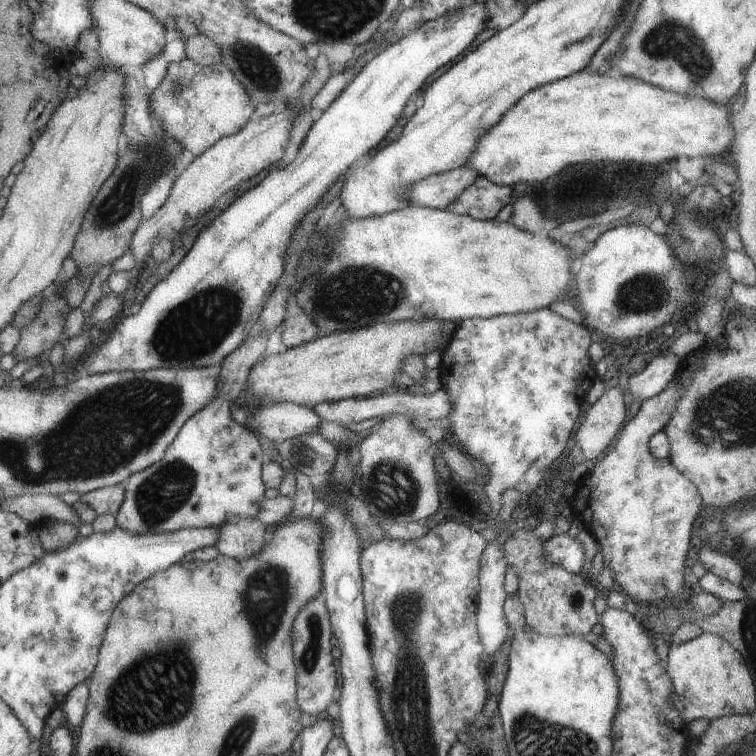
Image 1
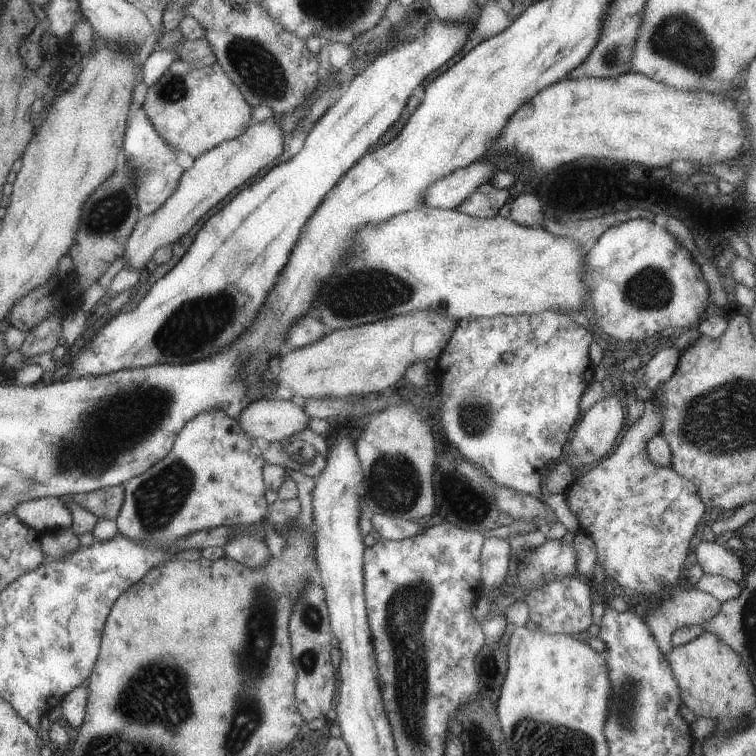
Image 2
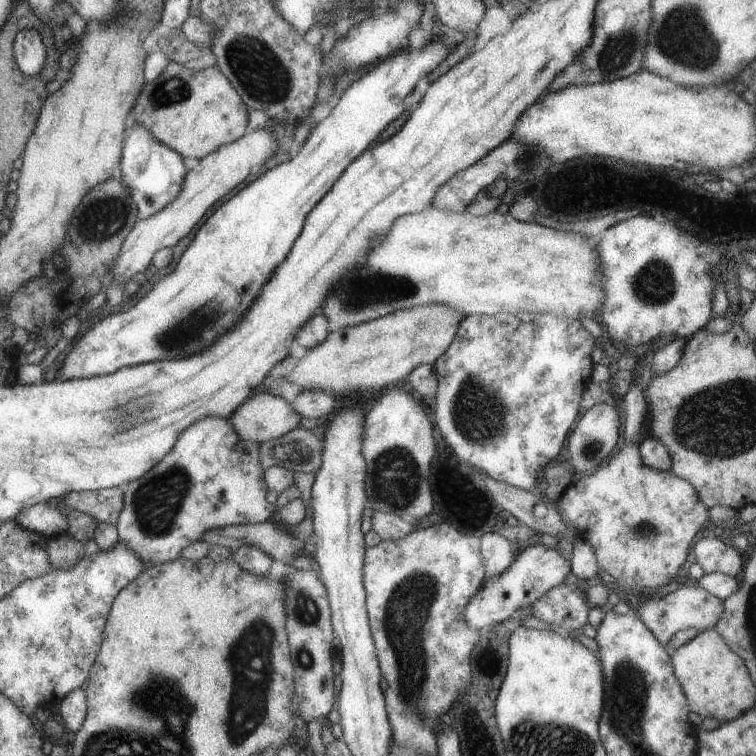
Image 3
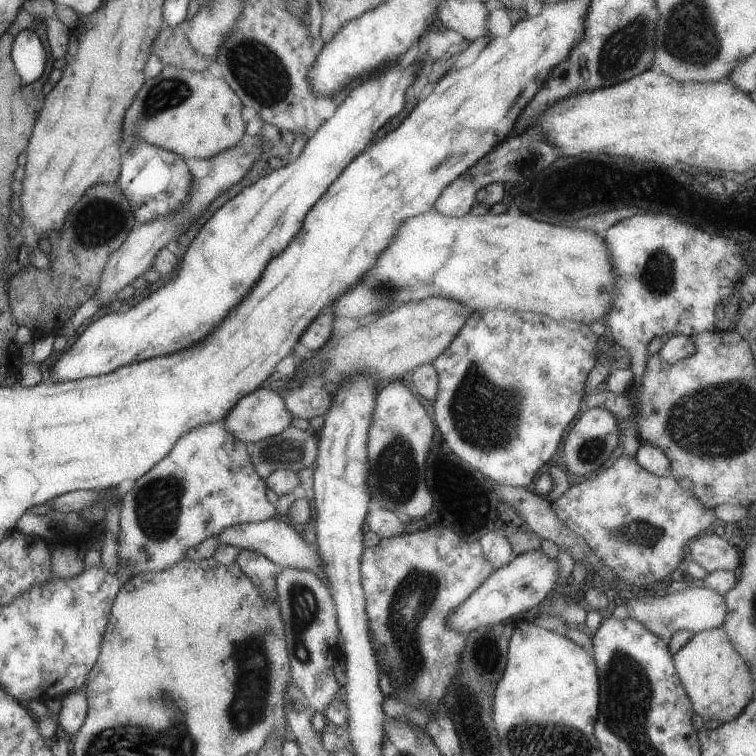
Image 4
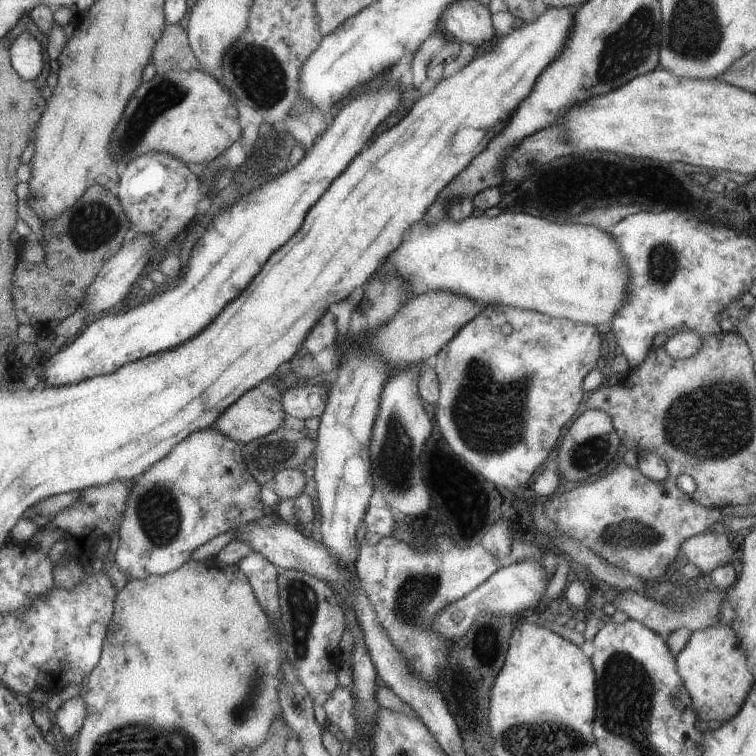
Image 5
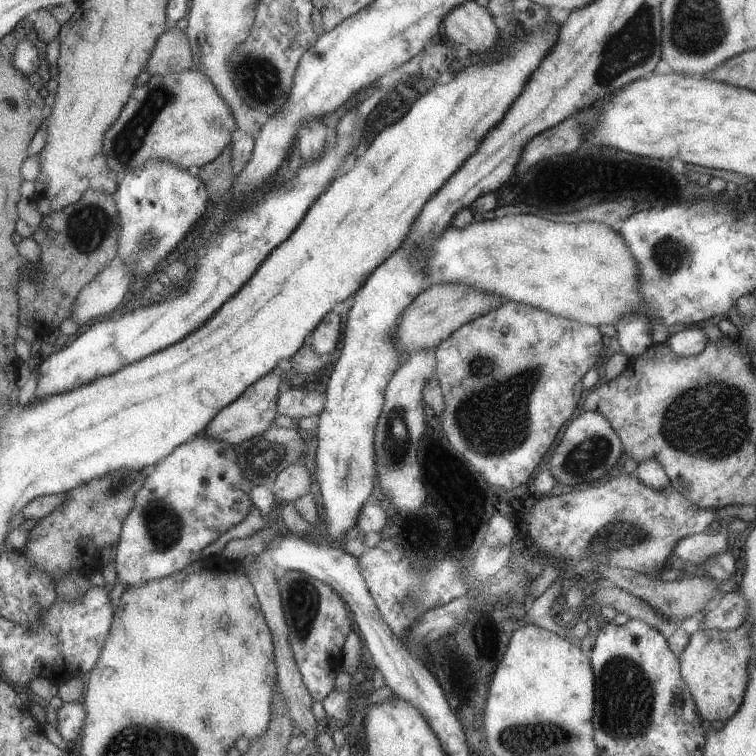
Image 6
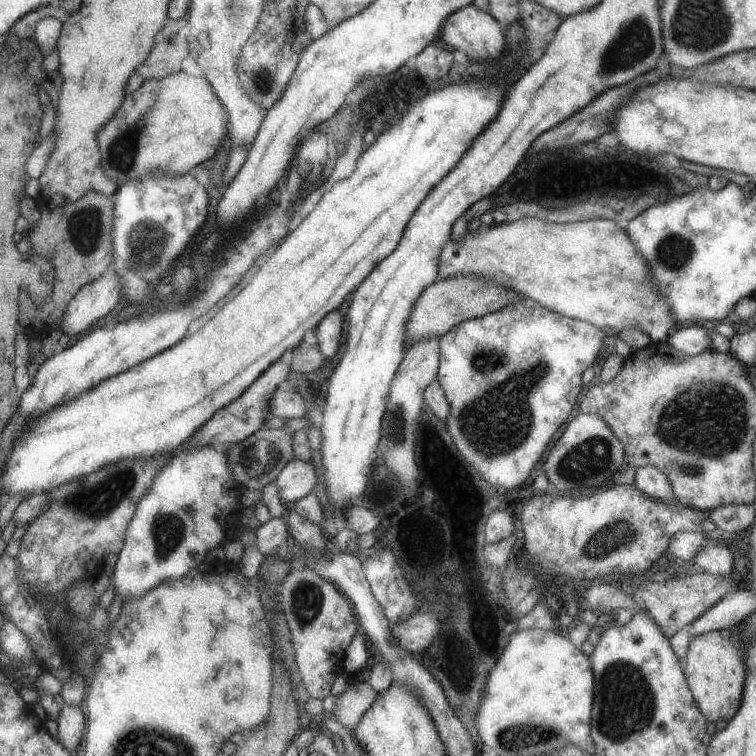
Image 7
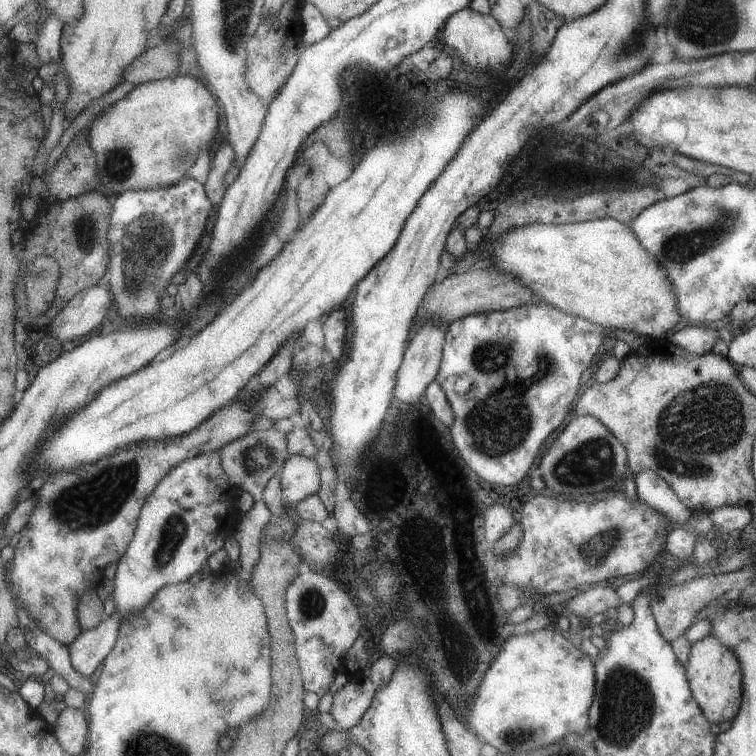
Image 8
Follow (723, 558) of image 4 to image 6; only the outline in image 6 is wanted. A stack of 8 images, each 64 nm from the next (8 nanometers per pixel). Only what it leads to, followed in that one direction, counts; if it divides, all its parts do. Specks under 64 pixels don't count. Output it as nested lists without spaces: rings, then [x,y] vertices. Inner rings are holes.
[[[708,531],[689,534],[677,540],[671,552],[681,560],[697,564],[702,571],[703,562],[707,562],[707,558],[723,552],[726,548],[725,533]]]

